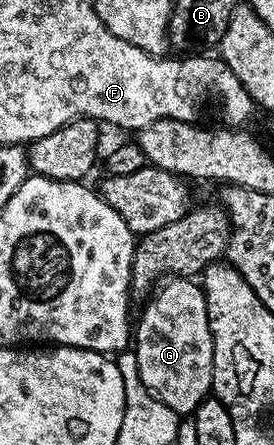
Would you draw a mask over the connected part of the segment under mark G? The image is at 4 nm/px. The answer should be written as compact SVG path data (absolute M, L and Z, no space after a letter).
M173 277L165 285L161 292L158 290L148 300L150 303L146 305L141 320L135 323L139 377L147 390L163 401L163 405L167 405L178 417L189 417L202 401L210 398L213 389L213 334L209 328L205 292L200 286L189 277Z

